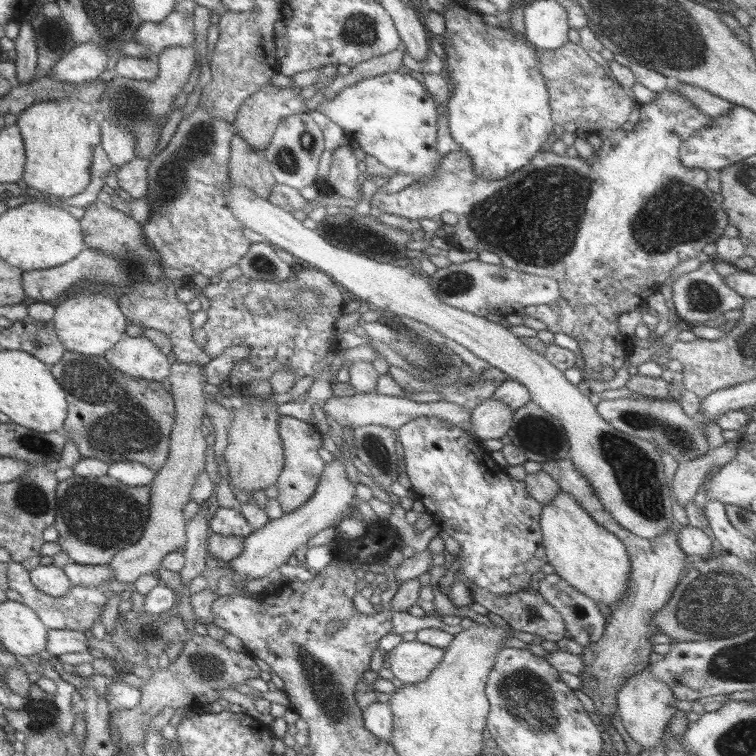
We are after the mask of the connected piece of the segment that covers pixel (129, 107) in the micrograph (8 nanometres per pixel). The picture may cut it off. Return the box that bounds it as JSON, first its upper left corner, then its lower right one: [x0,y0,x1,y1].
[94,44,199,158]

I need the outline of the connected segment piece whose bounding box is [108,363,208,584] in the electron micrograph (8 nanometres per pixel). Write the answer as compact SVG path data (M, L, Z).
M175 363L171 365L168 380L171 382L171 389L175 402L175 423L169 436L169 453L163 467L158 471L158 475L151 482L150 495L150 516L146 523L145 531L140 540L135 544L120 550L108 567L112 569L114 579L122 584L132 584L144 574L151 574L161 568L164 556L172 552L184 553L187 536L185 526L187 520L184 519L182 511L187 502L190 502L190 490L198 476L204 472L204 462L206 448L206 438L201 433L202 418L205 414L205 404L207 400L204 396L203 384L205 382L205 370L203 366L196 363Z

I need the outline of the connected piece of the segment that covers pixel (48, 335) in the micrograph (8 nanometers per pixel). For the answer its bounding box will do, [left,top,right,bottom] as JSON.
[2,316,66,366]

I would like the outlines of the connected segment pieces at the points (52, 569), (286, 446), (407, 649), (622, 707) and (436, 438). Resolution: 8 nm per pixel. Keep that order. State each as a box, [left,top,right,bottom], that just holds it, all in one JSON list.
[[29,565,72,598],[274,415,327,513],[384,642,445,685],[616,668,678,749],[396,416,547,597]]

